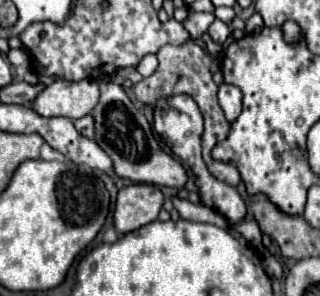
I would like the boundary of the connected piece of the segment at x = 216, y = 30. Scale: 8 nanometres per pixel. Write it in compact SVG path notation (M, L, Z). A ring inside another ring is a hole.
M215 19L215 21L211 23L211 27L209 27L209 31L207 31L207 33L211 35L211 39L213 39L213 41L217 41L217 43L223 43L223 41L227 39L227 35L231 33L231 27L229 27L229 25L225 25L223 21Z

